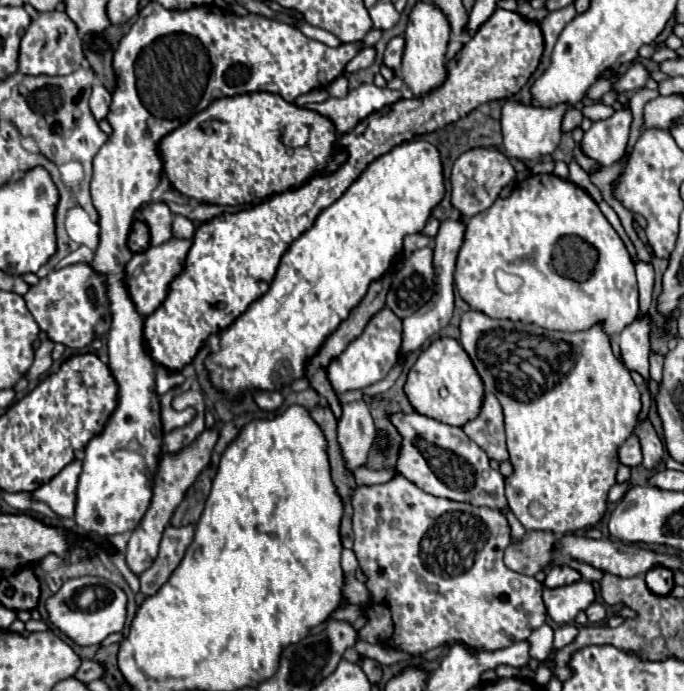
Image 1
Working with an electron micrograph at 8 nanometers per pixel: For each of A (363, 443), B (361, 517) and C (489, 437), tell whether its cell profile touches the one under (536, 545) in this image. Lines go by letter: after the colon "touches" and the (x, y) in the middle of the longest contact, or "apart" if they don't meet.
A: apart
B: touches (512, 569)
C: apart

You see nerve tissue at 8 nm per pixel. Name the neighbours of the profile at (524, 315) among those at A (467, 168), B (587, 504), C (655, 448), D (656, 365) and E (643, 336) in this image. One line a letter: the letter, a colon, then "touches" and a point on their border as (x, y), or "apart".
A: touches (483, 210)
B: touches (540, 325)
C: apart
D: apart
E: touches (628, 325)

